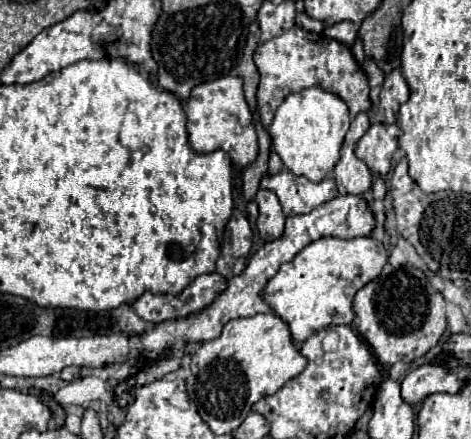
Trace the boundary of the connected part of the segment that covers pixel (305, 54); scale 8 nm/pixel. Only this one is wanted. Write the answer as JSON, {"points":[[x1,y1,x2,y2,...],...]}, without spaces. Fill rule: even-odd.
{"points":[[293,26,281,36,261,42,255,50,255,64,261,74,261,82,257,88,257,104,261,112,261,122,265,128,271,124,277,106,289,94,299,92,309,86,317,86,317,84,323,84,325,90,341,96,349,106,351,118,371,108,369,80,363,74,361,66,355,62,351,48,339,40,329,38,329,46,327,46,327,38,323,34,313,34,299,26],[305,76,307,76,307,84,305,84]]}

